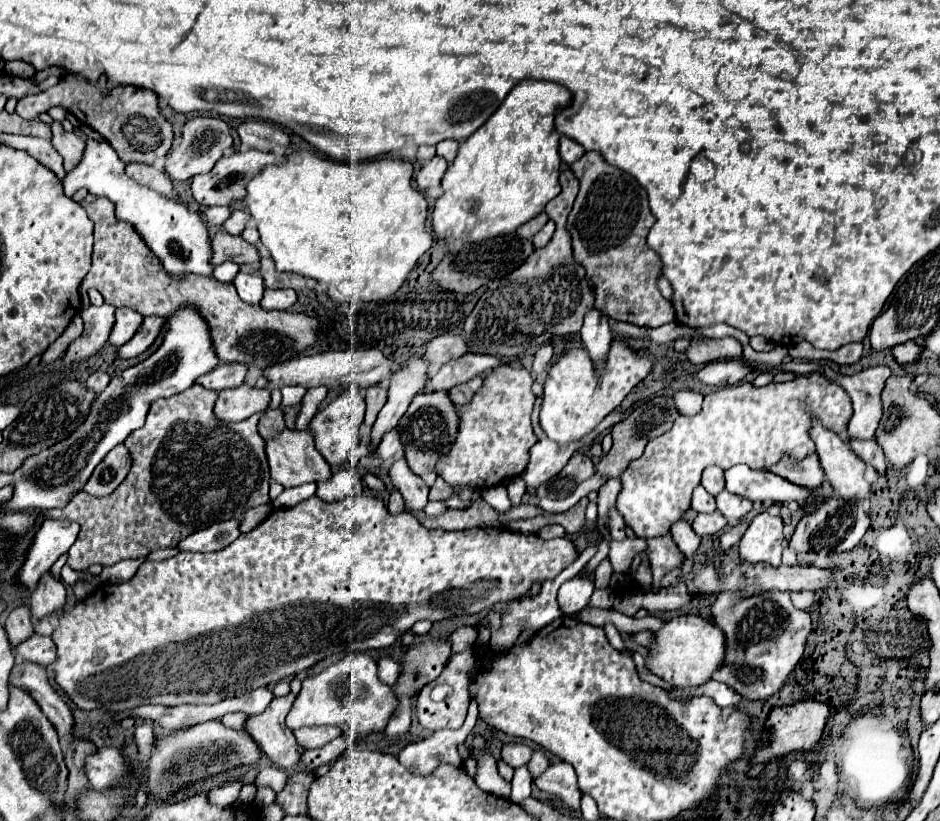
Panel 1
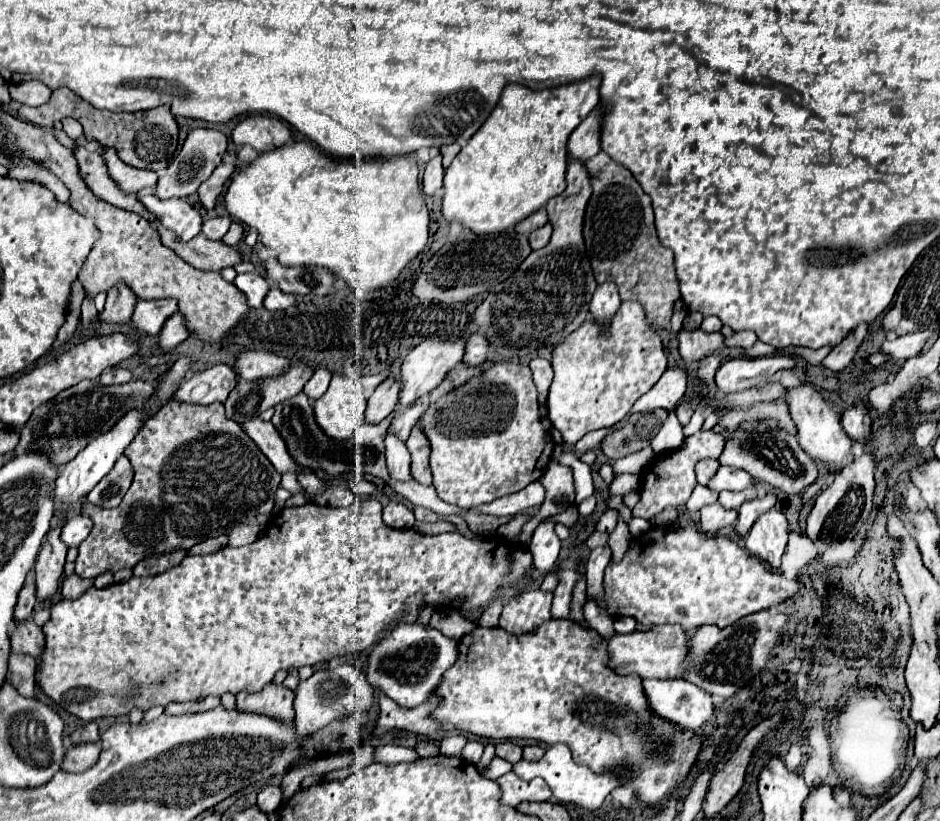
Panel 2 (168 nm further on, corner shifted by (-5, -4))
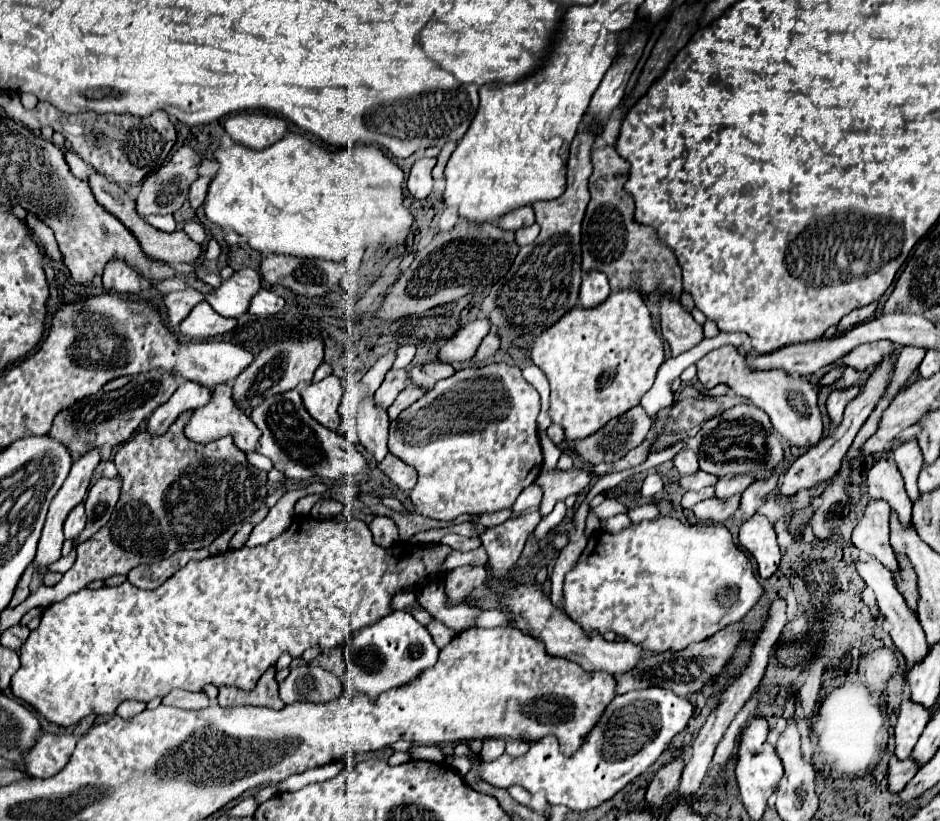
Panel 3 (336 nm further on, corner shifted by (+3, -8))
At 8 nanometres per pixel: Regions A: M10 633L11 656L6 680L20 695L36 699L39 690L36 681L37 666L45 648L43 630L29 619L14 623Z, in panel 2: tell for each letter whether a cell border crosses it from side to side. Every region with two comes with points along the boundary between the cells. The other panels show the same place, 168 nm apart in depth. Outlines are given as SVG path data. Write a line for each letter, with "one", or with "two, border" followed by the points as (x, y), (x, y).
A: two, border (11, 653), (31, 655), (37, 661)

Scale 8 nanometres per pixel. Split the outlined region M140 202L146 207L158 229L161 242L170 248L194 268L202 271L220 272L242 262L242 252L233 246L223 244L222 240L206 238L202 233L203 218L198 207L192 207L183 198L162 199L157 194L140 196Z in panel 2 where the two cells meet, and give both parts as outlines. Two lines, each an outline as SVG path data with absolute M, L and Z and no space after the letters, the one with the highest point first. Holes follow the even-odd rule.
M157 194L140 196L140 202L146 207L147 212L152 217L154 224L160 223L163 228L171 230L182 242L190 241L202 233L203 218L198 207L192 207L183 198L162 199Z
M156 224L161 242L170 248L194 268L202 271L220 272L227 267L234 267L242 262L242 252L233 246L223 244L222 240L206 238L204 233L198 234L193 240L182 242L174 232Z

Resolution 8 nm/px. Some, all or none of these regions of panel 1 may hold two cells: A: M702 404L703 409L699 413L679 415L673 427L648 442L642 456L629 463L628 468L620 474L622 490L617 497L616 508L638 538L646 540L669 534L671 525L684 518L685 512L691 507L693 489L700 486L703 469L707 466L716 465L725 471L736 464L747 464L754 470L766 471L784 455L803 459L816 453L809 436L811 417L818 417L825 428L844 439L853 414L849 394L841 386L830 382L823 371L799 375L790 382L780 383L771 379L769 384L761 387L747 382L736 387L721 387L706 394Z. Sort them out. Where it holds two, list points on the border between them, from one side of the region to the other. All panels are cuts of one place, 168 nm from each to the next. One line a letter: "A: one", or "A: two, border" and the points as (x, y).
A: one

